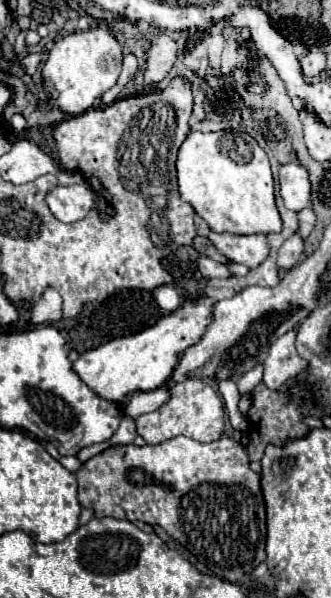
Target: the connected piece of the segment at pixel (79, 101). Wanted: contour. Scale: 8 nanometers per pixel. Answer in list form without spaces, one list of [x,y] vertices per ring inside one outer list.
[[[96,25],[88,31],[72,33],[56,41],[42,67],[42,79],[50,103],[68,115],[80,115],[92,109],[100,101],[100,95],[116,85],[122,69],[122,51],[122,43],[118,43],[106,25]]]

